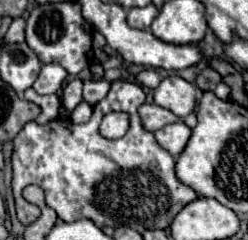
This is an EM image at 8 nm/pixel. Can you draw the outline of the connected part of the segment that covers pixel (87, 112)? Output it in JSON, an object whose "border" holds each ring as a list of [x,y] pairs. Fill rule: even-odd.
{"border":[[[82,101],[74,111],[72,111],[72,123],[86,123],[88,119],[90,119],[90,115],[92,115],[92,107],[86,103],[86,101]]]}

